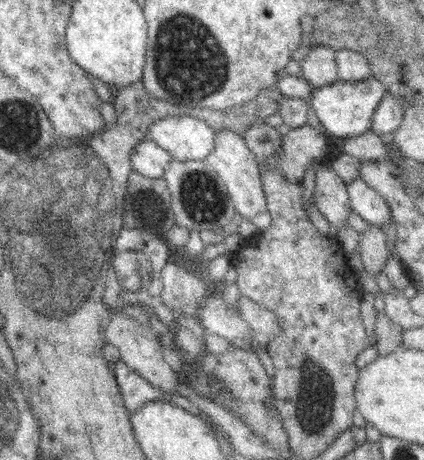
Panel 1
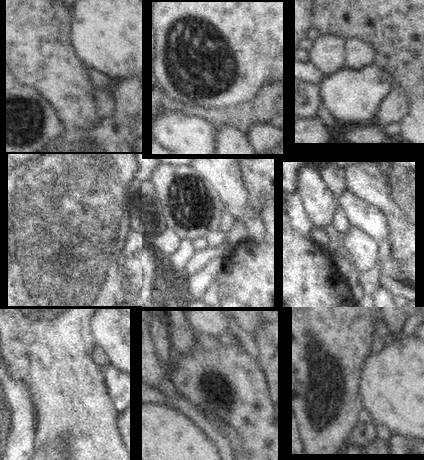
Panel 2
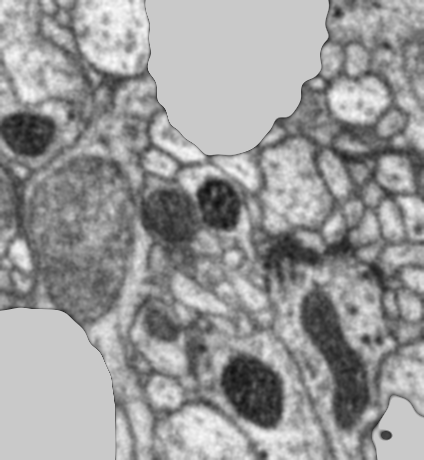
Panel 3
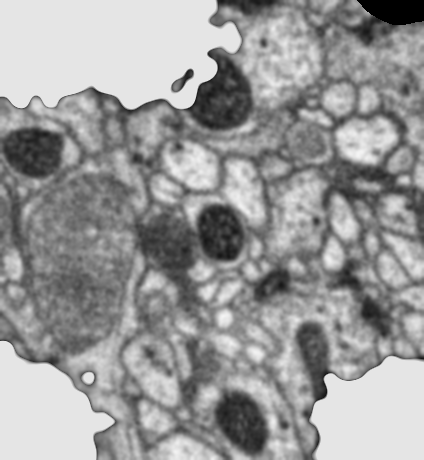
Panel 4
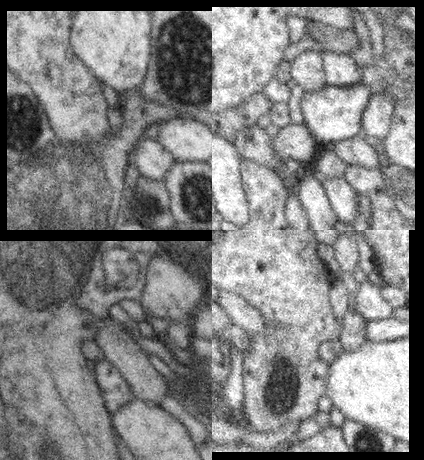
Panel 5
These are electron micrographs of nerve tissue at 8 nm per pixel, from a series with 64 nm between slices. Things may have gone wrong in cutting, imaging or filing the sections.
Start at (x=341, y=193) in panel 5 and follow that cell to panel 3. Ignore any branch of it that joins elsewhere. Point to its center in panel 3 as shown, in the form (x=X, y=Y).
(x=421, y=224)

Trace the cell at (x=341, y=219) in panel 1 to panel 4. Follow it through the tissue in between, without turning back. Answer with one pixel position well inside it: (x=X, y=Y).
(x=346, y=225)

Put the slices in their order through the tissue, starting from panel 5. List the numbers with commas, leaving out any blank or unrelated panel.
5, 1, 2, 4, 3

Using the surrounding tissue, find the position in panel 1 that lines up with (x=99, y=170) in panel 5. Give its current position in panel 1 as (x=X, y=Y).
(x=101, y=173)

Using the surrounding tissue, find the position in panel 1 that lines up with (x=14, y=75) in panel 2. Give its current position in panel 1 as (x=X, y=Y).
(x=8, y=77)

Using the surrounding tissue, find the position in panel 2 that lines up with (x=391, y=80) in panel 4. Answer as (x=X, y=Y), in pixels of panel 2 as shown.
(x=376, y=30)

